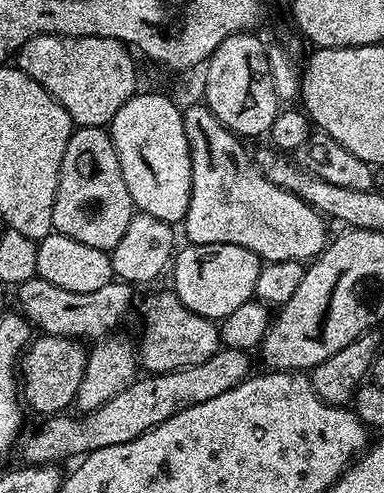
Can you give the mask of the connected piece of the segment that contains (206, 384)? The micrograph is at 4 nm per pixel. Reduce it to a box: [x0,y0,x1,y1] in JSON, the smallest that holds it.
[19,347,252,465]

